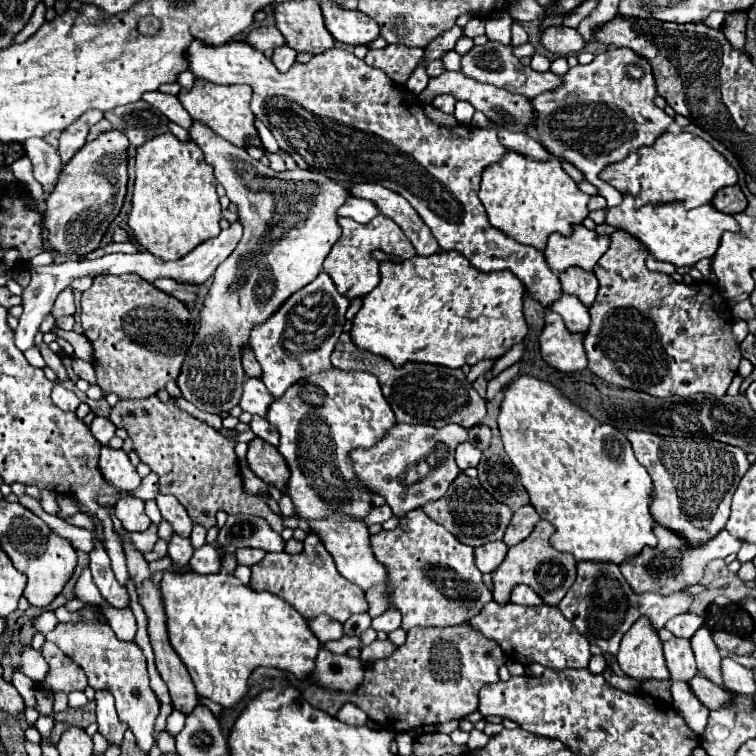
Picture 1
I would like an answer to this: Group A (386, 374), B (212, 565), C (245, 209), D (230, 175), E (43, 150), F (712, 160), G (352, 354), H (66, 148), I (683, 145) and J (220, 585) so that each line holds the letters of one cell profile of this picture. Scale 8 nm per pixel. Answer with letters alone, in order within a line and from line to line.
A G
B
C D
E
F I
H
J

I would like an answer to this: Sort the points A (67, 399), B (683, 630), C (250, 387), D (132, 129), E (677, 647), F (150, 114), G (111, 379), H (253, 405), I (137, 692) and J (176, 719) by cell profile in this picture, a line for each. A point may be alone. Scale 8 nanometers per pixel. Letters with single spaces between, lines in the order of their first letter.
A
B
C H
D F
E
G
I
J

